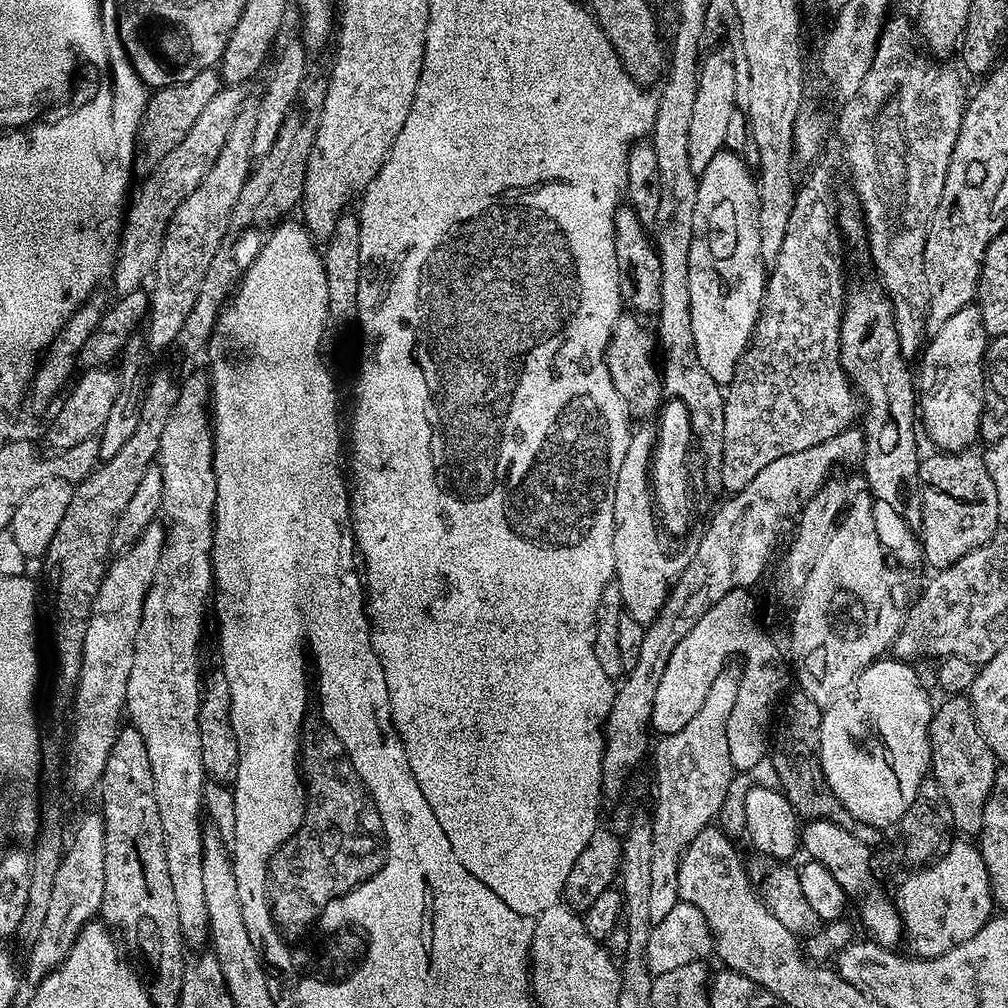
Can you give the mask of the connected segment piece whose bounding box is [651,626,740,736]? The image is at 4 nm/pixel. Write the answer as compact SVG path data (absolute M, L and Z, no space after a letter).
M694 626L670 654L670 661L652 704L651 729L660 736L669 736L682 730L698 714L718 668L725 665L724 659L738 656L739 653L740 628L700 628L700 632L696 632Z

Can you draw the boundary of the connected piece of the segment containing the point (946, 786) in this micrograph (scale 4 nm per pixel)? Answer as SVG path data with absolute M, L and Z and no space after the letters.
M952 694L947 698L949 700L935 705L928 727L932 751L930 776L946 794L947 805L953 814L953 829L965 837L976 838L982 830L982 814L986 810L986 798L990 798L994 786L998 761L978 730L971 699L964 694Z

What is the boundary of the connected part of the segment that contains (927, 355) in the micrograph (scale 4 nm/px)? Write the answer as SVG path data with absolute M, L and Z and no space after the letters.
M973 302L962 306L958 314L953 314L942 322L937 332L931 333L930 339L923 345L918 368L918 416L922 428L942 452L962 452L977 443L980 434L980 419L984 413L984 356L988 352L989 342L986 326L982 326L982 310L979 303Z

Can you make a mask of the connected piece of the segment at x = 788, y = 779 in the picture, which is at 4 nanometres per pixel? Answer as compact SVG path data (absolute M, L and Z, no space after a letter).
M799 690L793 692L783 701L779 709L778 723L774 728L774 739L770 744L770 757L780 779L780 791L796 811L797 817L805 821L832 820L835 824L841 824L850 834L854 834L858 842L862 842L870 849L875 849L876 844L883 842L885 833L866 822L855 820L844 809L842 802L838 802L834 790L830 790L826 782L826 774L822 770L822 758L820 757L821 705L816 704L814 698L810 698L804 692Z

